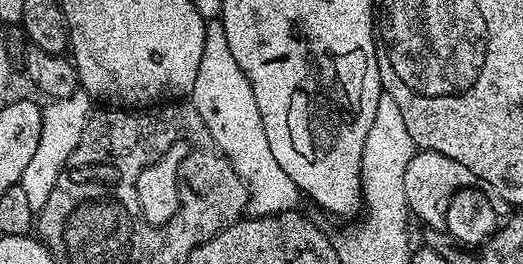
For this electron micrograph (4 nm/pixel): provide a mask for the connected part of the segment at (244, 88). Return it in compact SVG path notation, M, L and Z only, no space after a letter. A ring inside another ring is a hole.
M213 21L207 23L207 36L205 37L205 49L201 53L201 65L197 69L197 77L191 84L190 102L201 115L201 121L209 129L213 141L233 165L233 169L242 177L247 185L247 211L252 216L276 215L282 211L289 211L300 206L301 192L297 185L277 165L273 153L269 153L269 141L265 137L265 125L261 125L261 113L257 109L257 97L253 97L253 89L237 61L233 61L233 53L229 53L229 41L225 41L225 29L222 22Z

